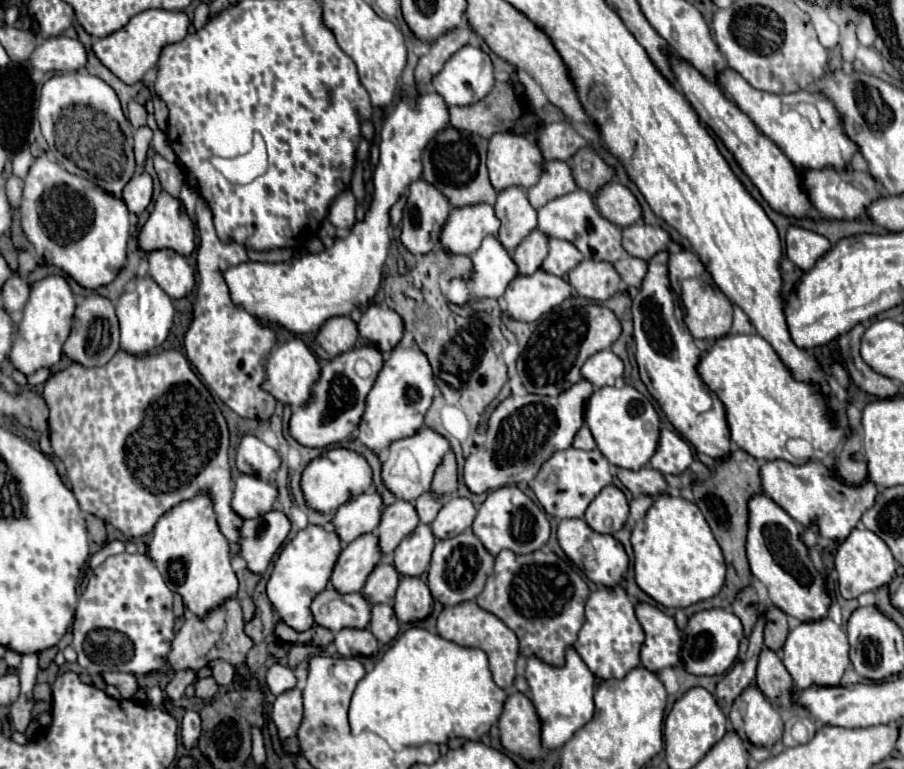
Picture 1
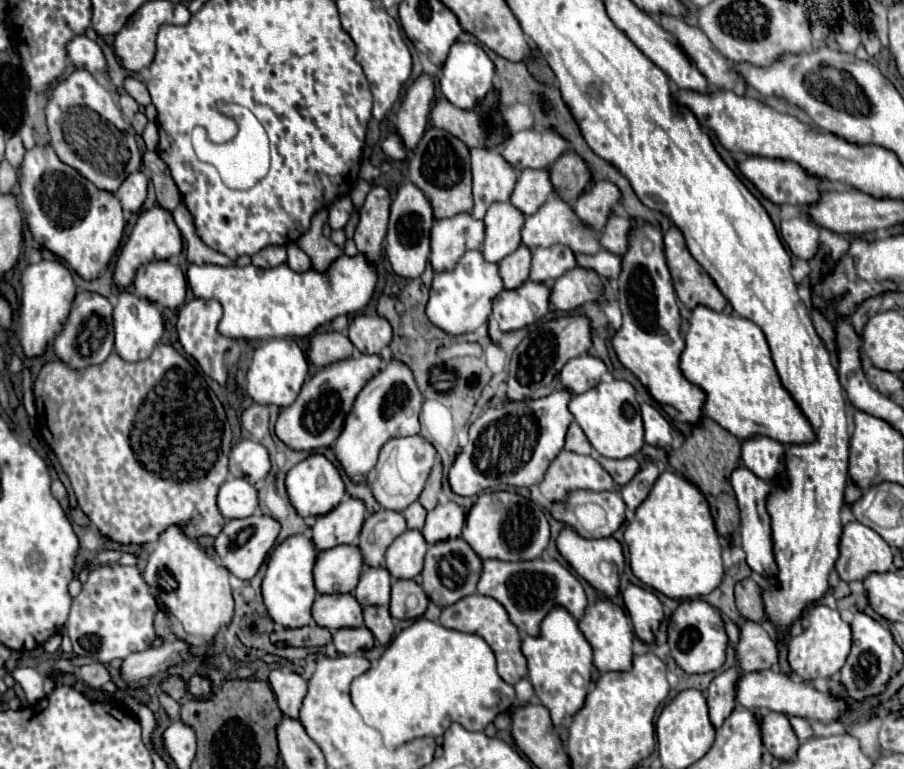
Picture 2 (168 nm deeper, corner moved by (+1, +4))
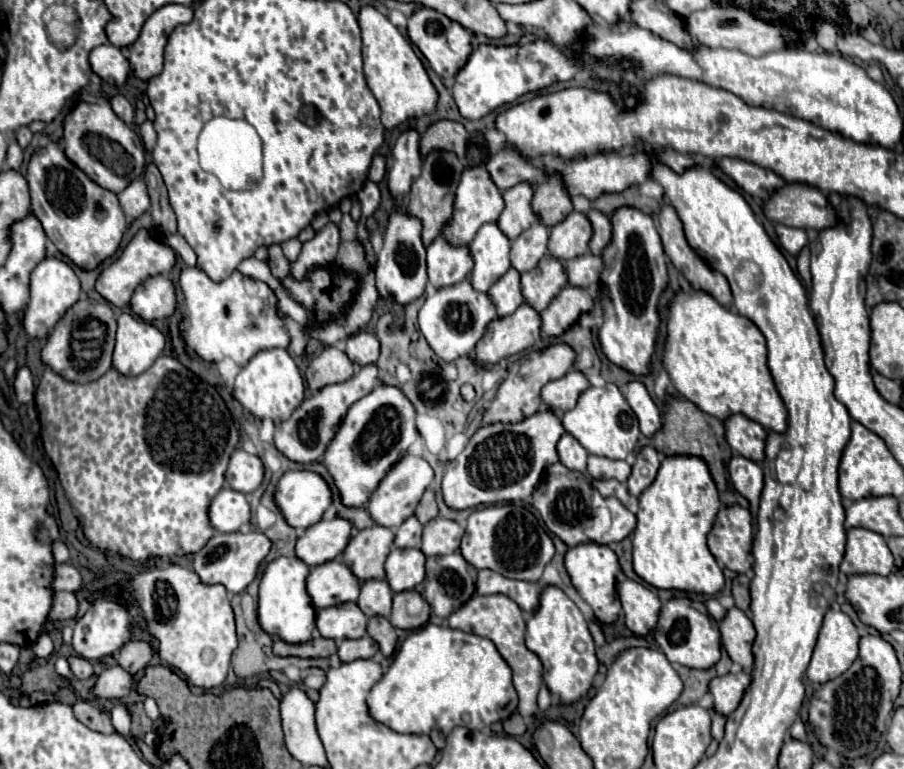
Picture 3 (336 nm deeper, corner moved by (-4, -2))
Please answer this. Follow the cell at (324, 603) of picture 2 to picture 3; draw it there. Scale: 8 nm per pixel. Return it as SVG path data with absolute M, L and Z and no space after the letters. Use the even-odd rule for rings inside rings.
M342 603L318 609L316 625L322 637L328 639L360 639L366 635L366 615L356 603Z

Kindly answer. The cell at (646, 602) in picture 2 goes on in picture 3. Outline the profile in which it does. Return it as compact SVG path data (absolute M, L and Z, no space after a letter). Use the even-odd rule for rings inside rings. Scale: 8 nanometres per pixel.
M624 579L618 585L618 597L626 615L626 627L640 637L650 635L658 625L662 609L660 599L648 587L630 579Z

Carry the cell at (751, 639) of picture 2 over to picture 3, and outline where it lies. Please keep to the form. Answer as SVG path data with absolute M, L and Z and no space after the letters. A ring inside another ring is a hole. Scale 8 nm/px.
M738 607L730 609L726 619L720 623L720 633L722 645L726 647L730 659L738 663L744 671L752 671L754 669L752 645L756 639L756 631L750 617Z

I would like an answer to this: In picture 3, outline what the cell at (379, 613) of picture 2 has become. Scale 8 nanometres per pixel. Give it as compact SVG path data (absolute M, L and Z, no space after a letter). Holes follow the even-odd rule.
M370 617L368 619L368 635L380 645L380 651L390 657L396 649L396 629L392 627L392 623L386 617Z

